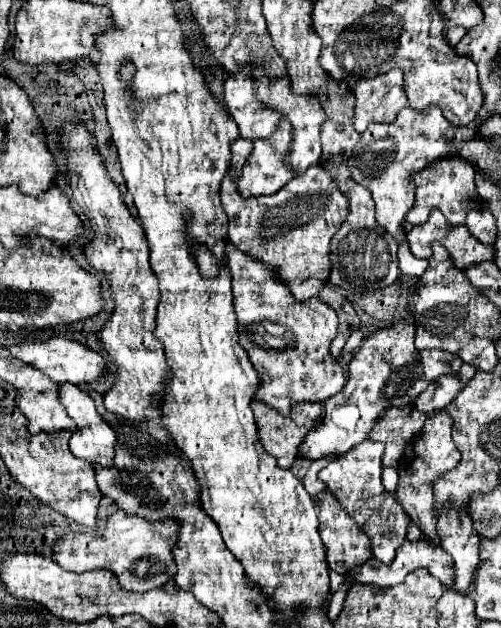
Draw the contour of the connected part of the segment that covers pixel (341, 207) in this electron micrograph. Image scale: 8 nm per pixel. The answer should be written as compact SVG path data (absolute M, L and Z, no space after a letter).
M314 164L304 174L294 176L274 196L258 196L248 200L240 198L236 184L230 176L226 176L220 186L220 196L224 212L228 214L230 242L248 256L254 256L254 260L272 266L276 280L286 284L296 300L316 296L330 274L330 240L348 214L346 196L340 194L330 174Z

